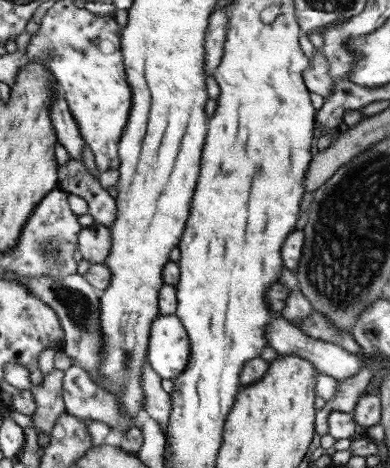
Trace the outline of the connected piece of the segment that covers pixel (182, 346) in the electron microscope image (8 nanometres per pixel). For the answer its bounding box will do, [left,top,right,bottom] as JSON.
[149,314,192,380]

